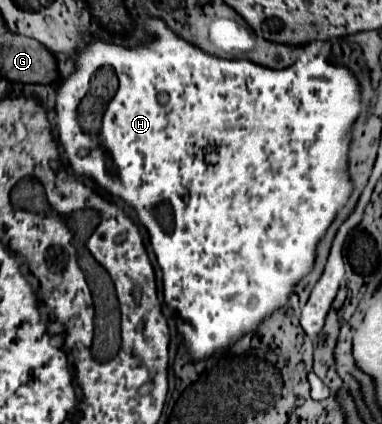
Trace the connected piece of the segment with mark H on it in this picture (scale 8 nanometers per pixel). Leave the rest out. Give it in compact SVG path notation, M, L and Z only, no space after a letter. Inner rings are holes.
M147 18L145 30L147 30L147 34L153 36L153 40L145 46L135 48L135 50L127 50L125 46L107 44L107 42L93 42L93 44L81 46L81 50L77 52L77 70L61 82L61 88L57 92L57 118L59 118L57 126L59 126L61 144L69 156L71 168L77 174L85 174L85 176L93 178L103 190L107 190L109 194L113 194L117 198L123 198L125 202L129 202L129 206L135 208L139 222L149 232L151 246L153 246L157 262L163 270L165 304L175 306L179 310L177 330L179 330L181 338L187 342L191 358L199 360L199 358L215 354L217 350L227 350L243 334L255 332L259 328L259 324L271 312L275 312L277 308L287 304L291 288L303 276L307 276L311 272L311 266L315 260L315 248L317 248L319 240L323 238L325 230L335 220L337 212L347 202L347 198L351 196L351 190L353 190L353 182L351 182L351 176L347 170L347 144L349 144L351 124L357 120L357 116L363 110L361 88L359 88L357 78L351 72L347 72L347 67L333 65L327 60L319 60L319 58L313 58L311 62L299 60L291 68L269 70L269 68L263 68L263 66L253 64L249 60L226 60L206 54L200 48L173 34L167 28L167 24L163 24L163 20L159 20L159 18ZM103 66L109 66L115 72L115 76L119 80L119 90L115 92L111 102L105 104L101 128L93 136L93 134L83 132L83 128L81 128L79 104L91 88L91 78ZM159 94L167 94L165 104L159 102Z

